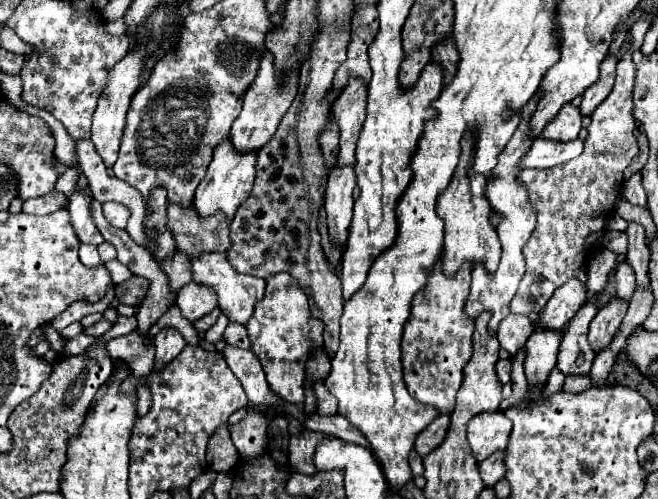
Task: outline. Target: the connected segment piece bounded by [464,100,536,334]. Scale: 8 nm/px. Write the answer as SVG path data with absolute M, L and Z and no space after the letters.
M530 100L530 104L526 104L526 108L522 108L522 124L516 128L514 136L510 138L510 142L506 144L506 148L500 152L498 156L498 166L494 168L494 172L498 172L498 180L494 180L494 184L488 184L486 188L486 196L490 200L490 206L502 214L502 222L498 224L496 232L500 236L502 242L502 258L500 258L500 266L494 272L494 276L486 276L486 272L482 272L482 268L472 268L472 286L470 286L470 296L466 300L464 306L464 314L472 320L476 320L482 312L490 312L490 322L488 328L492 334L496 334L498 324L510 314L510 302L518 290L518 284L524 276L524 256L522 256L522 248L524 244L530 240L530 234L536 226L536 214L532 212L530 204L528 204L528 194L526 190L518 184L516 176L518 172L510 172L510 168L514 168L514 164L518 164L518 156L522 156L522 152L526 152L526 148L530 148L526 144L526 140L522 140L522 132L526 132L526 116L530 116L530 112L534 112L534 100Z

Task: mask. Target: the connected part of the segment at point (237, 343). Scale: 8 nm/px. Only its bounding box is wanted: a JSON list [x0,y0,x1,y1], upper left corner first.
[224,324,250,350]

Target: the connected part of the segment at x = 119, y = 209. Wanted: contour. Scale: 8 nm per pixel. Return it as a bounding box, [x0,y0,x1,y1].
[102,202,130,228]

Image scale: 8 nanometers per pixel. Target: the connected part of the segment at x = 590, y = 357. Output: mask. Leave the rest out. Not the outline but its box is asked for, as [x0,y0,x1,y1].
[558,302,598,374]

